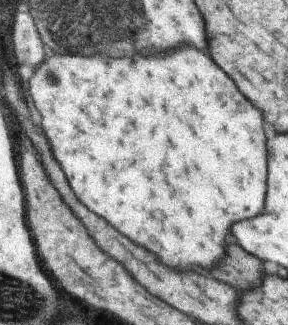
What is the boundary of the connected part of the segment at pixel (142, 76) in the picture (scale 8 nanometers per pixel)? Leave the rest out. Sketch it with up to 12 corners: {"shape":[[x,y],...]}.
{"shape":[[195,46],[48,52],[81,202],[175,268],[267,209],[263,112]]}

